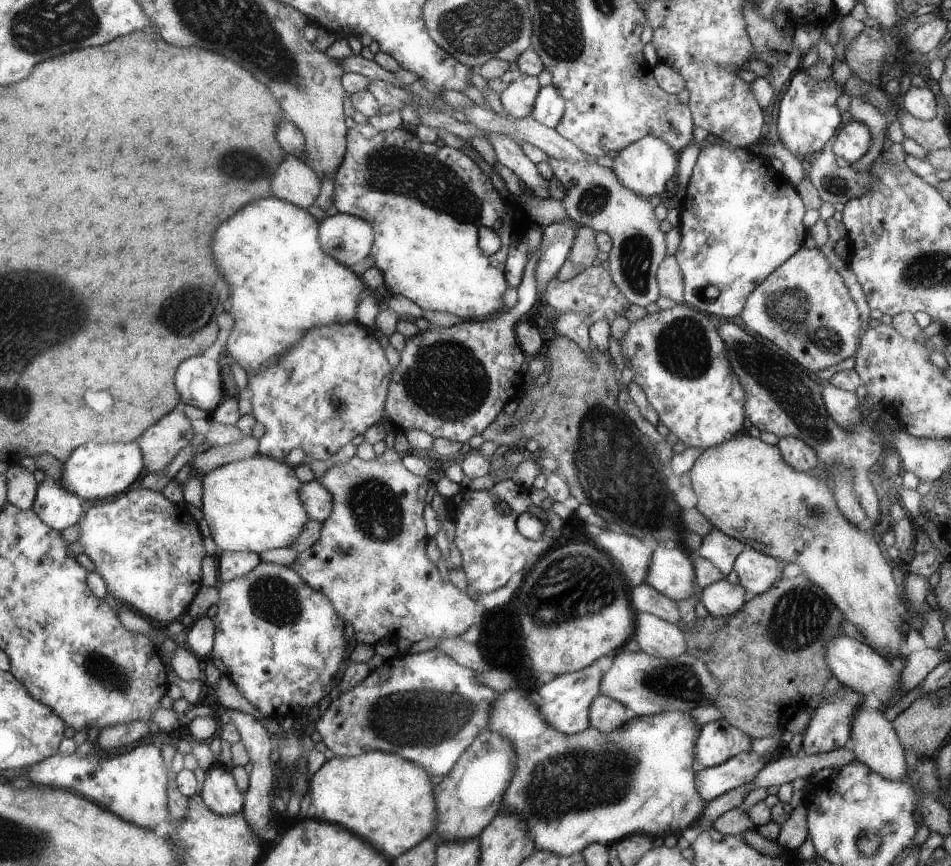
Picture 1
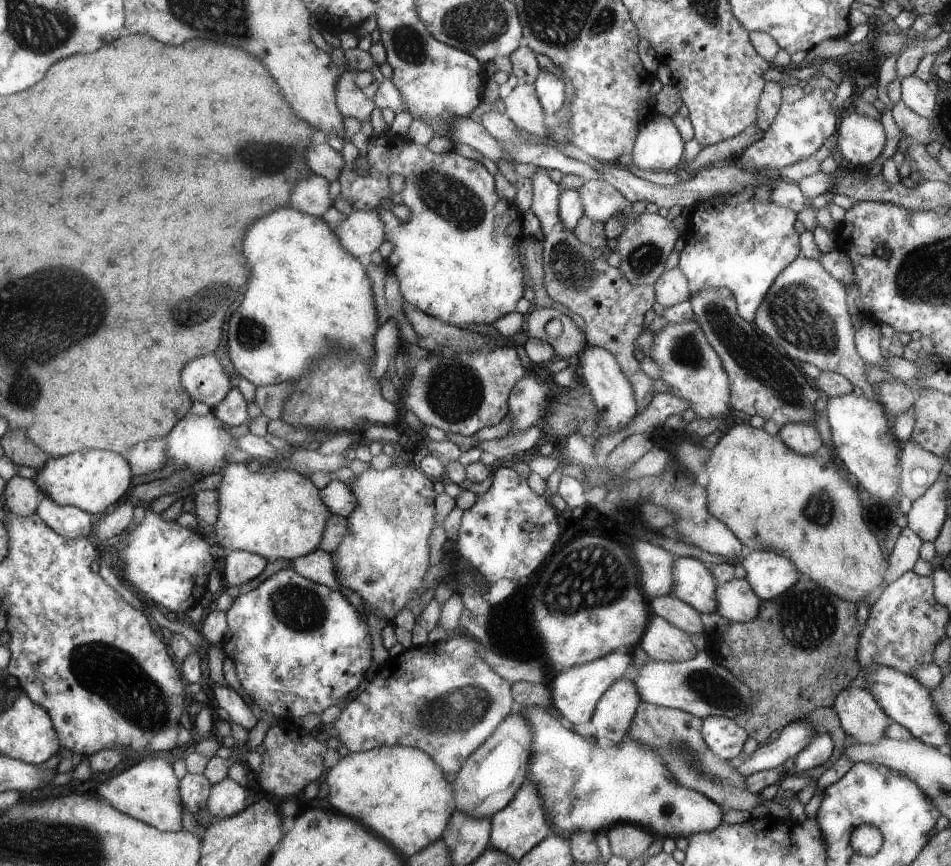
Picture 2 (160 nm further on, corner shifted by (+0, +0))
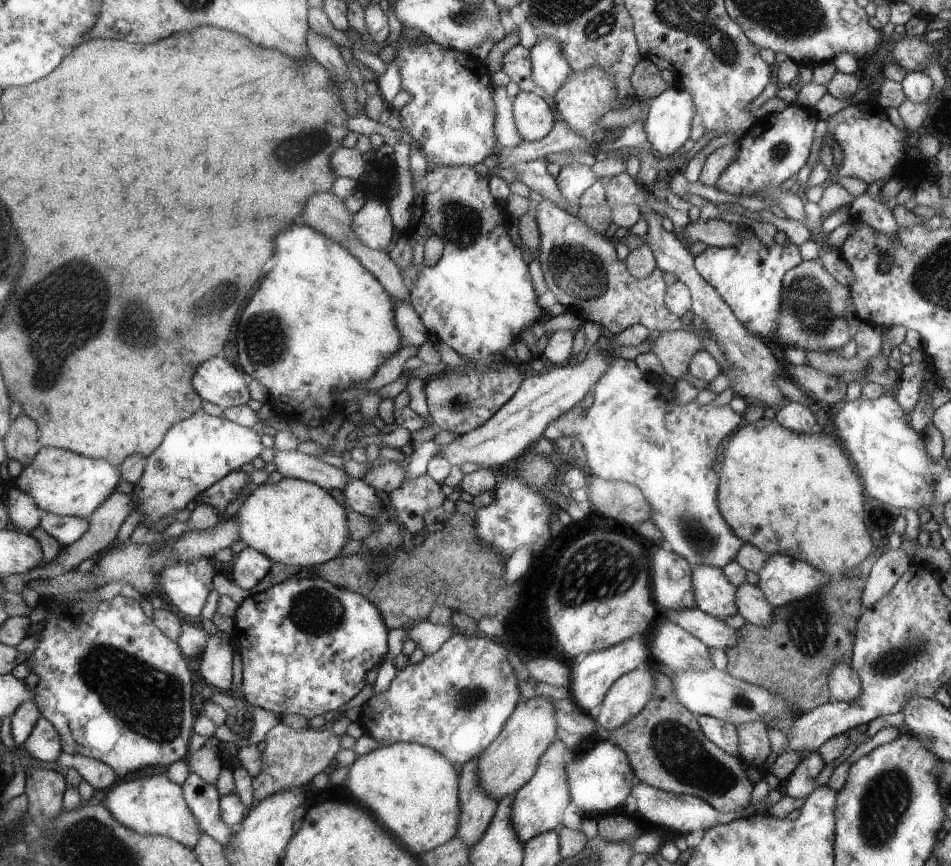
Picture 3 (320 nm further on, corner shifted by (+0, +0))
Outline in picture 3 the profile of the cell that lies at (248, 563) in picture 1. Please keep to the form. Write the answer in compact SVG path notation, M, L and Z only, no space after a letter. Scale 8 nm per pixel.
M246 547L238 554L238 558L234 560L232 582L236 582L238 586L250 590L270 572L272 564L272 559L269 559L267 555Z

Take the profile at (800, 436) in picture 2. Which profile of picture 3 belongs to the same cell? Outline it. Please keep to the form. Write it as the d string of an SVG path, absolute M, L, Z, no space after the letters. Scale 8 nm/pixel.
M789 400L788 404L783 404L775 412L775 419L782 426L799 433L810 434L819 431L816 416L814 416L808 405L800 402Z

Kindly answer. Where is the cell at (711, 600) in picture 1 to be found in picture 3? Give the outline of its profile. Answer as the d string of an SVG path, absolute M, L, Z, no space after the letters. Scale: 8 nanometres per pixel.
M746 582L736 589L738 612L748 623L769 627L775 621L775 611L759 586Z

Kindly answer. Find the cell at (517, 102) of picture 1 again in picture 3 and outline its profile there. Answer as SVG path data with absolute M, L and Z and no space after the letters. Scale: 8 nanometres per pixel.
M520 92L513 101L513 117L523 140L539 141L554 128L554 114L537 92Z

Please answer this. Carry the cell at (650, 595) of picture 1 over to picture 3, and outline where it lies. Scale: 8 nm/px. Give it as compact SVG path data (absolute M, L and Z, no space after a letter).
M700 609L666 611L662 615L676 622L696 638L703 640L710 648L732 648L737 645L738 633L720 617L708 614Z

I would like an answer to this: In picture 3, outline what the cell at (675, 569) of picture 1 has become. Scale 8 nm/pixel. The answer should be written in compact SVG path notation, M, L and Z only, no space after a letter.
M706 565L692 568L691 577L697 608L721 619L737 614L738 587L724 574L724 571Z

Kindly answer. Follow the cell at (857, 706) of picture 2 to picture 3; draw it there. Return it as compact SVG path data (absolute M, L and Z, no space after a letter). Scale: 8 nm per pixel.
M851 662L836 663L831 670L829 686L831 700L853 703L862 696L862 684L859 671Z

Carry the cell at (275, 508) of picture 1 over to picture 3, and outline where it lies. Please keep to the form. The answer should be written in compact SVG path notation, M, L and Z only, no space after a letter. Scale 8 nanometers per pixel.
M285 477L274 484L251 484L245 493L248 498L234 515L239 526L239 540L260 551L260 554L267 555L274 562L282 562L286 566L300 566L301 569L317 567L338 558L350 540L344 506L340 506L328 490L320 488L316 483Z

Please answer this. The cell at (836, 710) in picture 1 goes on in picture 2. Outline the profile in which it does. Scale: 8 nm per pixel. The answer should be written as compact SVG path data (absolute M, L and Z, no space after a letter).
M818 728L816 732L808 746L805 746L795 756L795 766L791 772L792 774L802 774L810 768L816 768L816 766L824 764L834 754L834 742L830 734L823 728Z

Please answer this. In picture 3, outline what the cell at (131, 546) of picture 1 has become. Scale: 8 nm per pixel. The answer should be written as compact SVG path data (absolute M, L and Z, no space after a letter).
M201 558L194 562L188 563L169 563L169 565L162 569L159 573L159 586L166 593L170 605L176 608L186 616L198 618L201 616L202 608L206 604L208 594L212 592L212 564L210 559Z

